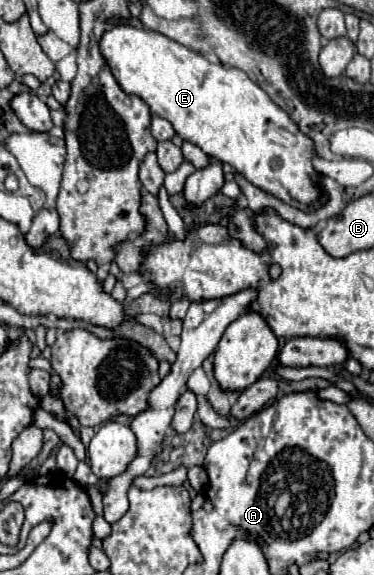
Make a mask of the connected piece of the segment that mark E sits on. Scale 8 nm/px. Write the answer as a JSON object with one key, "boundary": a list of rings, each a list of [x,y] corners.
{"boundary":[[[115,26],[105,32],[101,38],[101,54],[105,56],[115,80],[127,94],[135,94],[143,98],[151,112],[167,118],[175,132],[199,146],[207,156],[217,158],[225,164],[231,164],[239,174],[243,174],[251,184],[261,188],[263,192],[295,206],[303,212],[313,212],[323,206],[323,190],[319,186],[319,172],[313,168],[315,160],[315,142],[307,138],[291,122],[291,116],[279,108],[267,92],[263,92],[245,72],[237,68],[227,68],[221,64],[211,64],[205,56],[181,46],[179,42],[145,28],[135,26]]]}

